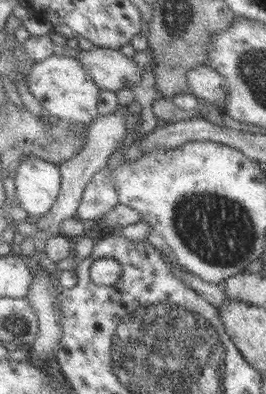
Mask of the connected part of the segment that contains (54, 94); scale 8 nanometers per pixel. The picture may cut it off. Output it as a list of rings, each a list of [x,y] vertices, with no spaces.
[[[53,55],[35,62],[27,80],[30,93],[39,101],[43,109],[56,116],[61,122],[84,123],[87,126],[97,119],[99,114],[99,96],[101,88],[83,64],[71,55]]]

